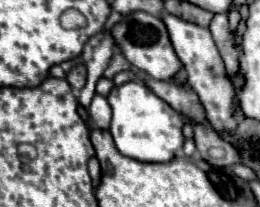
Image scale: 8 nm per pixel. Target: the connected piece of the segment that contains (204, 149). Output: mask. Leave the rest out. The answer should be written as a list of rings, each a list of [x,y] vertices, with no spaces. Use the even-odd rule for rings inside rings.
[[[194,124],[194,142],[196,142],[196,148],[198,148],[202,160],[206,160],[212,166],[230,168],[234,164],[244,164],[238,150],[232,144],[228,144],[226,140],[222,140],[216,134],[216,130],[212,130],[208,126]]]

